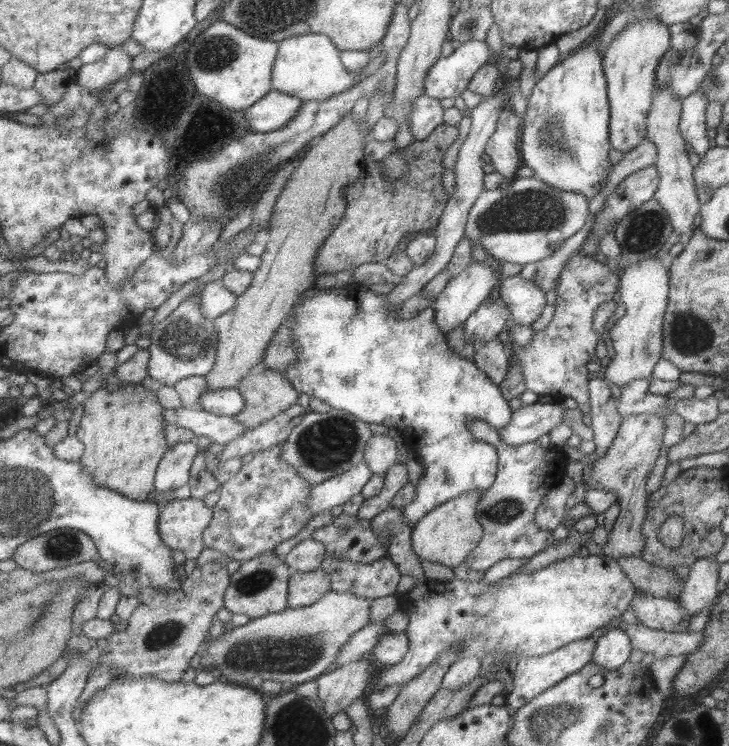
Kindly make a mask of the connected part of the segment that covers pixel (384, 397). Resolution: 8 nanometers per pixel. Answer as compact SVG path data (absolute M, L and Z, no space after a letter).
M360 284L354 285L350 291L341 288L324 288L318 289L318 293L311 298L308 298L300 306L295 306L293 310L294 316L294 331L296 343L300 346L300 359L295 365L288 369L287 375L292 385L299 391L315 397L330 405L331 408L346 410L349 414L353 414L359 420L367 423L382 424L386 428L394 427L399 429L407 438L407 444L411 450L415 450L421 458L423 458L423 475L419 478L417 486L417 495L411 502L411 505L403 508L406 514L406 521L412 525L416 525L423 517L426 517L432 510L438 509L439 506L450 502L451 499L460 498L463 494L473 491L488 492L494 483L494 478L497 476L498 470L498 454L494 451L490 443L483 442L475 438L471 434L470 423L481 420L491 424L496 431L505 430L505 426L510 424L513 417L511 409L507 405L507 398L499 390L497 384L492 381L490 375L485 370L479 368L474 359L463 358L461 354L451 348L447 333L443 332L437 323L436 310L433 306L421 311L416 317L403 319L400 318L400 308L394 308L388 304L386 294L378 294L368 289L367 286Z

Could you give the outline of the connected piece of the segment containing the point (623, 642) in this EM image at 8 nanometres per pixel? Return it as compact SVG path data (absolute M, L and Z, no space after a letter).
M613 627L596 640L590 662L607 670L615 670L628 660L629 654L629 637L625 631Z

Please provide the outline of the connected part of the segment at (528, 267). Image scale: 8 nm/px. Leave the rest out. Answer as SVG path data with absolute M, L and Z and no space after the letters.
M590 214L587 215L587 218L588 220L585 221L585 226L581 230L577 230L573 236L562 240L549 256L522 265L518 275L537 283L545 292L555 289L564 262L567 262L567 259L580 248L583 241L589 236L593 223Z

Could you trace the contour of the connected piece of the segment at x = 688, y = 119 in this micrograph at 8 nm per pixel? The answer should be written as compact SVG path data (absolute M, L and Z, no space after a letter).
M695 93L682 99L678 131L685 144L689 144L701 158L709 148L709 139L705 135L705 109L707 101L703 93Z

